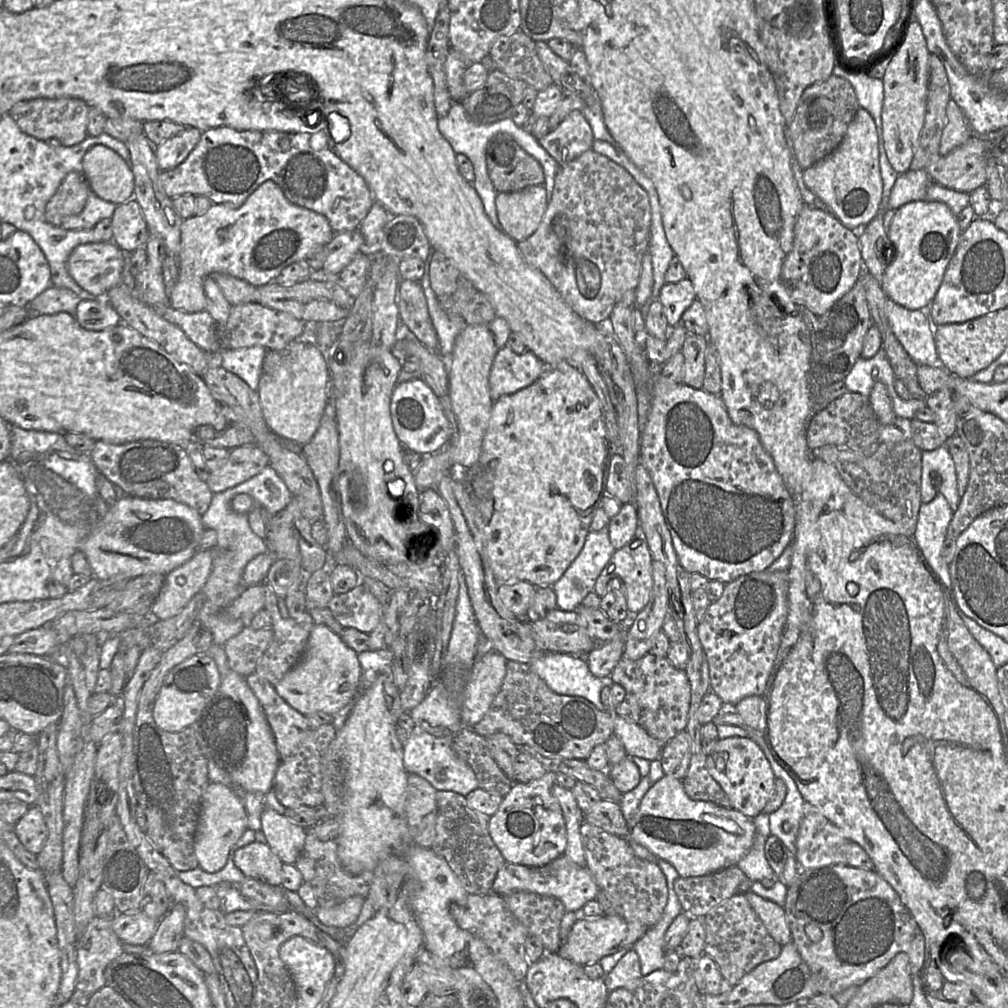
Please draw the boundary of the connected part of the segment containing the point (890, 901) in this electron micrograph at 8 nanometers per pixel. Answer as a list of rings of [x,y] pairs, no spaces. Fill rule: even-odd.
[[[840,864],[803,870],[787,887],[783,908],[791,931],[791,941],[809,967],[818,994],[836,996],[850,987],[860,987],[900,952],[909,957],[911,975],[921,973],[925,962],[923,932],[897,892],[875,870]]]

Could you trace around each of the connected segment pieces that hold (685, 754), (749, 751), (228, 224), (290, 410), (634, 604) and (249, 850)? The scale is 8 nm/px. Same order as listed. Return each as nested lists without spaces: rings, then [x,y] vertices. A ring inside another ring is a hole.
[[[683,730],[664,745],[661,752],[661,766],[665,775],[682,780],[690,764],[690,737]]]
[[[749,737],[719,739],[706,757],[706,767],[711,777],[726,793],[730,806],[750,819],[762,813],[775,786],[775,775],[765,754]]]
[[[272,180],[262,183],[240,207],[212,204],[202,215],[194,215],[181,225],[181,251],[178,255],[179,276],[169,292],[170,307],[187,313],[205,310],[203,281],[214,273],[234,276],[259,287],[275,280],[288,265],[305,260],[315,249],[324,248],[334,237],[329,221],[321,214],[296,206],[284,196]]]
[[[297,339],[281,350],[266,352],[257,392],[268,427],[281,439],[305,445],[313,438],[331,388],[327,361],[314,343]]]
[[[640,531],[624,547],[614,551],[597,579],[594,591],[602,598],[610,580],[620,577],[626,586],[628,610],[631,615],[637,615],[650,601],[654,585],[652,563],[652,554]]]
[[[253,841],[234,854],[236,867],[246,878],[255,878],[269,885],[281,886],[283,862],[265,843]]]

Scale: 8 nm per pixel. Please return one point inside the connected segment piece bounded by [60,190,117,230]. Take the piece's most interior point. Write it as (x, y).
(96, 209)

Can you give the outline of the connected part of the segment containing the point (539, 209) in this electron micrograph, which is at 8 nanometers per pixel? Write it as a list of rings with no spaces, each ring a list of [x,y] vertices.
[[[544,185],[517,192],[498,193],[495,206],[502,231],[516,242],[530,237],[539,227],[547,209]]]

